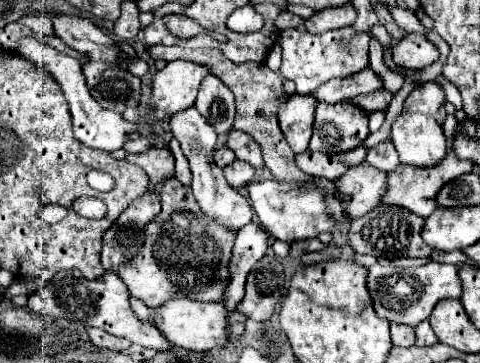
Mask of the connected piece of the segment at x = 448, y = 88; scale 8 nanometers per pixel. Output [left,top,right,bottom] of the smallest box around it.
[437,76,461,108]

